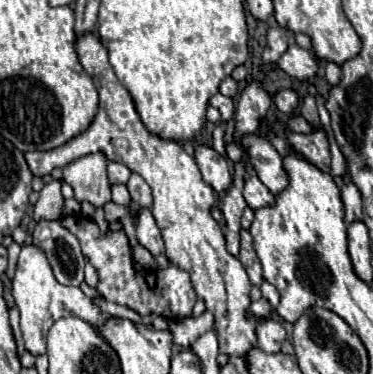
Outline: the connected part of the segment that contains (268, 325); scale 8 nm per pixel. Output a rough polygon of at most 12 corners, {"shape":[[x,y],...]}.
{"shape":[[275,320],[257,326],[257,346],[277,354],[285,340],[285,328]]}

